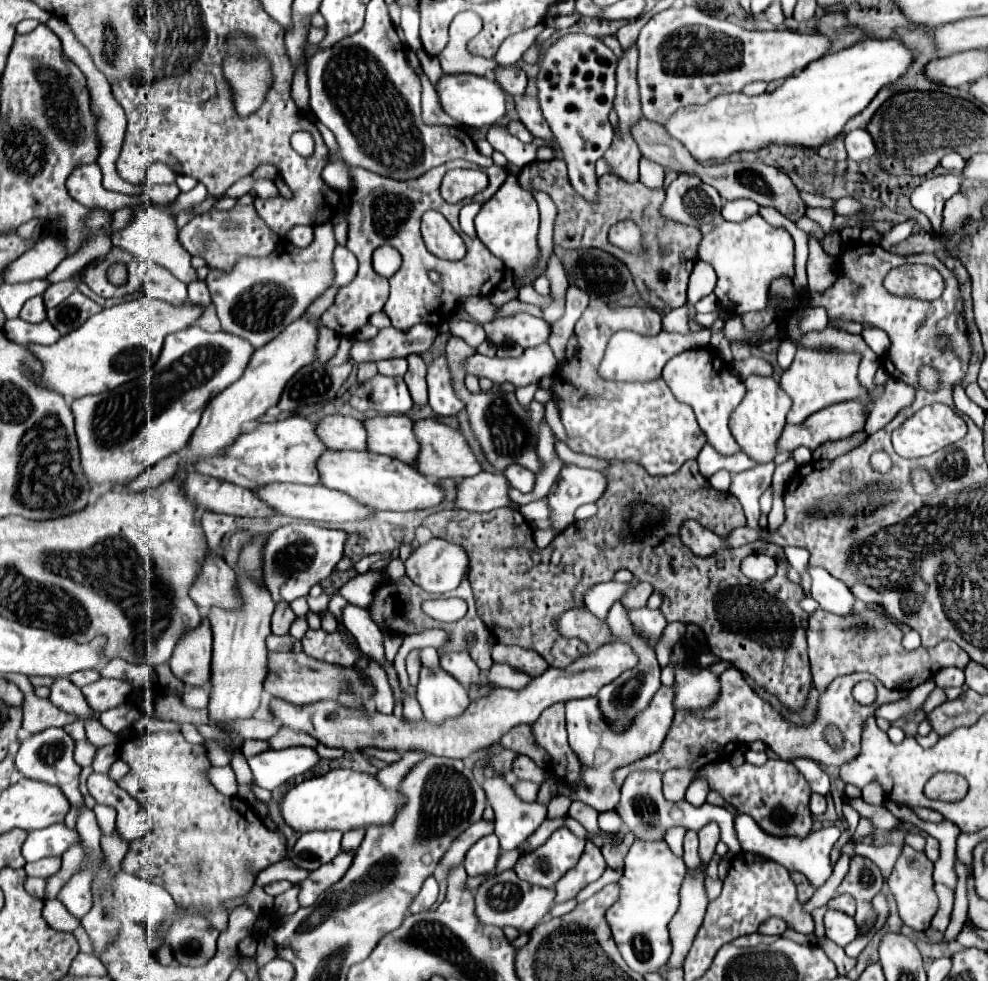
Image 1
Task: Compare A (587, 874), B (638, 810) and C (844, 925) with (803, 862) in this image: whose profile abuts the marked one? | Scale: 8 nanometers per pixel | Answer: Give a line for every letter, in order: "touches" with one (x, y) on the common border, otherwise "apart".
A: apart
B: touches (736, 835)
C: apart

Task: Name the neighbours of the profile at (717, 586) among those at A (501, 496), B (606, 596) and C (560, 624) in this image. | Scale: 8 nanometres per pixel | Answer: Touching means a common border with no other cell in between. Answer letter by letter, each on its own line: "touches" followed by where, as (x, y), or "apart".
A: touches (481, 511)
B: touches (593, 585)
C: touches (567, 637)

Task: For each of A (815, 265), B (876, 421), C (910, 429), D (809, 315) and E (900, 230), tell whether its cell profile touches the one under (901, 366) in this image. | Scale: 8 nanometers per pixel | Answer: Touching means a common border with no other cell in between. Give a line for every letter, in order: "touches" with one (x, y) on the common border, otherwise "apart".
A: touches (831, 285)
B: touches (907, 384)
C: touches (937, 403)
D: touches (822, 307)
E: touches (882, 246)

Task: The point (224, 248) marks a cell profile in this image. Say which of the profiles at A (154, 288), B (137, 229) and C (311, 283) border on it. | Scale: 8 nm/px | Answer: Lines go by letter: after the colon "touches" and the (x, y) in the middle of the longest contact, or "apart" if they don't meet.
A: apart
B: touches (182, 245)
C: touches (245, 256)

